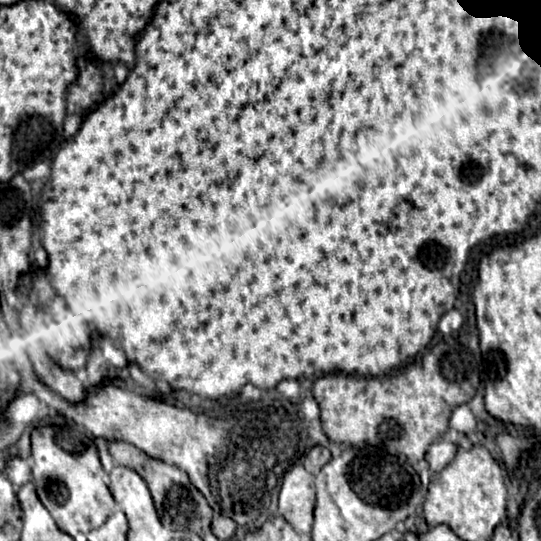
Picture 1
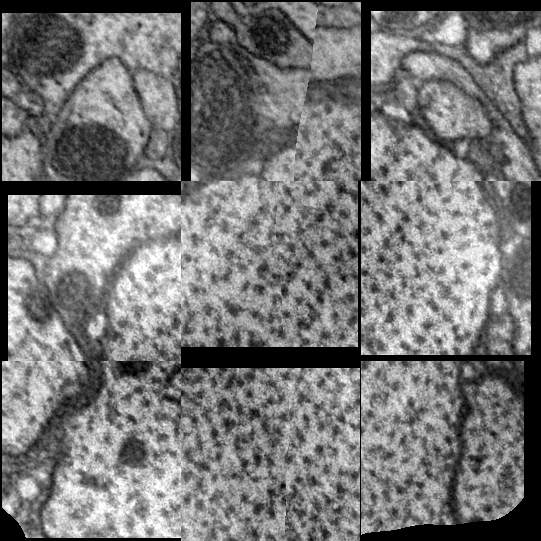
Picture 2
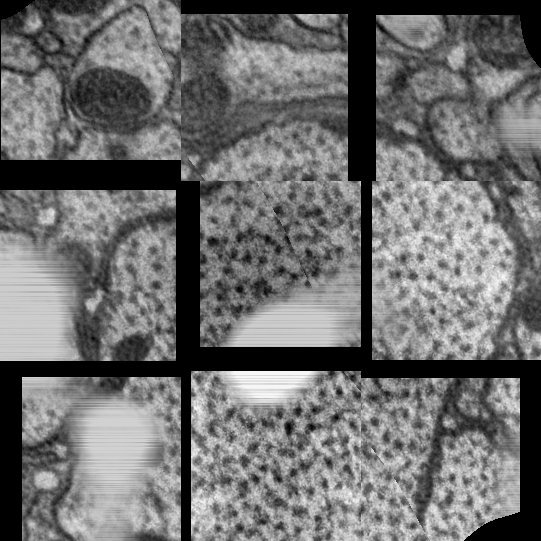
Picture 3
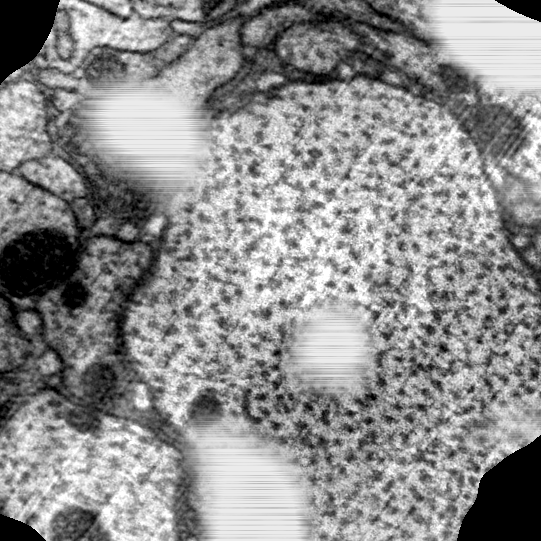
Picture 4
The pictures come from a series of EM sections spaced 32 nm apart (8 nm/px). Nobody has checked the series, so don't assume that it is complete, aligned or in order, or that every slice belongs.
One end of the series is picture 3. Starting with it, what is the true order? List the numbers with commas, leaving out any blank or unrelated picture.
3, 4, 2, 1

